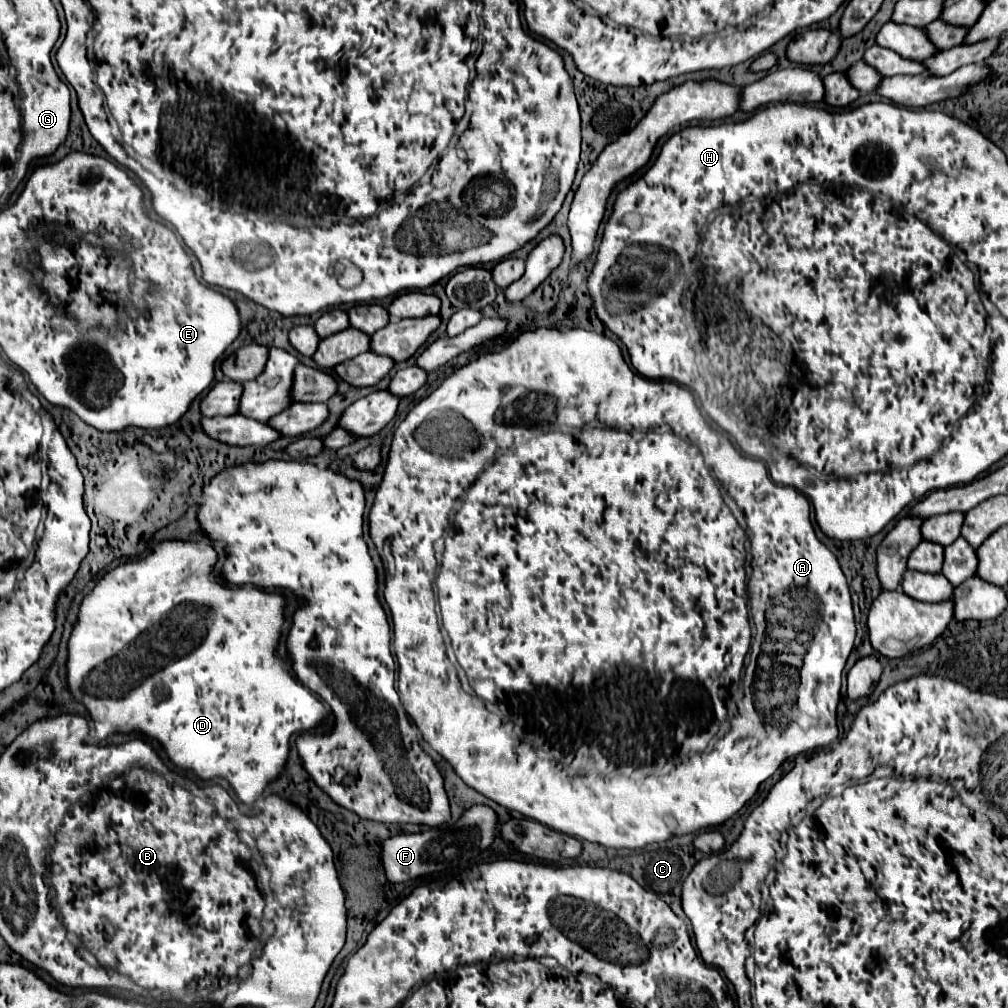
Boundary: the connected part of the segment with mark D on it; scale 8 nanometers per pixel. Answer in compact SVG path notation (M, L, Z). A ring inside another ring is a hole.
M163 541L157 549L151 551L145 559L131 561L125 565L119 565L117 569L109 571L97 585L95 589L83 599L81 609L79 609L79 623L71 633L69 639L69 661L67 661L67 683L77 701L81 701L87 707L90 733L89 744L101 745L107 739L108 729L123 729L123 731L141 731L153 739L159 739L169 755L169 759L181 767L189 769L201 779L225 779L233 785L237 791L237 799L241 805L251 807L253 801L259 797L263 787L275 779L289 753L289 737L293 733L303 733L311 727L315 727L323 715L323 703L313 697L313 693L303 687L291 671L285 671L283 659L277 655L277 641L281 635L283 627L283 609L285 609L285 599L279 593L265 593L255 587L227 587L217 583L211 577L211 569L217 561L217 555L211 545L205 543L193 543L193 541ZM151 675L159 675L155 687L151 689Z

